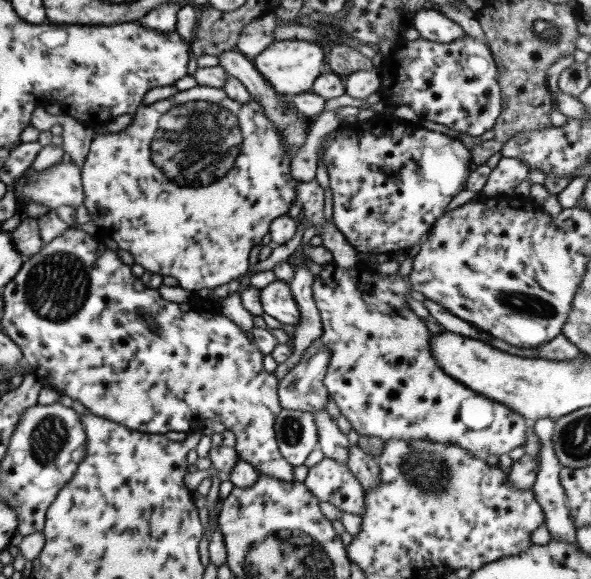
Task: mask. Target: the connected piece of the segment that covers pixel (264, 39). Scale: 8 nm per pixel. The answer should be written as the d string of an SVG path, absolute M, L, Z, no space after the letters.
M272 11L250 22L239 34L236 50L248 58L258 56L276 41L274 30L278 24L279 21Z

